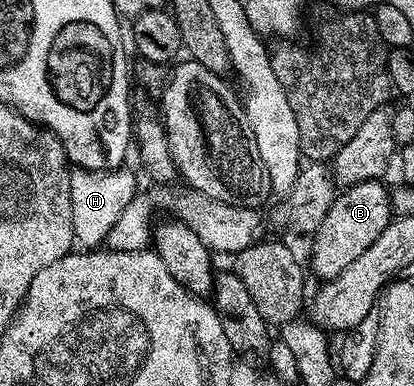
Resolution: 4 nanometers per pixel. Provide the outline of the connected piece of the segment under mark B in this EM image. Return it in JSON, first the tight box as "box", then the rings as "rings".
{"box":[310,180,392,280],"rings":[[[382,180],[361,182],[355,186],[345,187],[335,197],[332,208],[328,208],[328,216],[324,216],[320,228],[312,235],[311,242],[314,243],[310,246],[310,266],[318,280],[340,276],[340,272],[348,268],[348,264],[352,264],[356,256],[364,256],[364,252],[376,240],[376,236],[380,236],[380,232],[384,232],[386,225],[392,221],[392,194],[389,189],[386,191],[386,184]]]}

